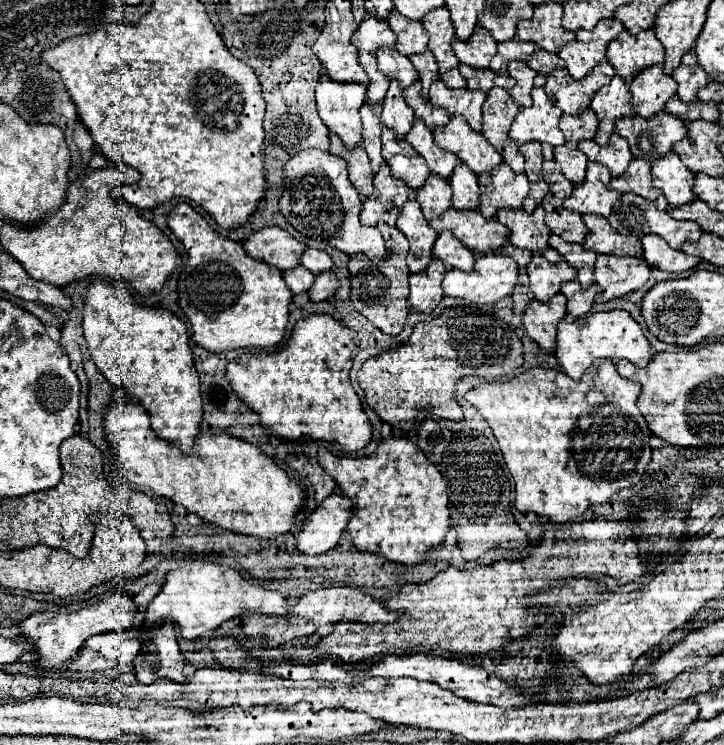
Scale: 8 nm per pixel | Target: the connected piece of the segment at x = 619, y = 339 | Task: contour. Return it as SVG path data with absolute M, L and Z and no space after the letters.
M610 310L610 312L596 312L576 320L562 320L558 324L558 346L556 358L562 370L572 378L580 380L582 374L592 366L598 358L608 358L612 362L630 360L638 368L644 368L652 360L650 340L644 336L638 322L626 310Z

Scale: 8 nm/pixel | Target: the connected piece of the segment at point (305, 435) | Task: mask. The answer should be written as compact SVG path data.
M312 314L304 320L298 320L288 340L286 348L272 354L242 354L234 358L226 376L232 384L236 396L258 414L260 424L276 438L282 440L326 440L338 442L348 452L362 450L372 440L372 424L362 408L358 394L354 392L348 372L352 368L352 358L356 354L356 344L352 340L352 330L342 326L328 314Z

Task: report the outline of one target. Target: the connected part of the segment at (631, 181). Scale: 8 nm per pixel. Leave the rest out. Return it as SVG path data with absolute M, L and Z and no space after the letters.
M632 160L632 164L628 166L628 170L622 176L612 178L610 188L618 190L618 192L634 192L634 194L654 202L656 208L668 210L666 196L652 184L652 166L646 160Z

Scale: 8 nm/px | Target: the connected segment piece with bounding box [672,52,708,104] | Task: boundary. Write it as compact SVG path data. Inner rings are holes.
M688 52L680 66L672 72L672 78L678 82L678 98L682 102L692 102L696 100L696 92L708 84L708 74L696 64L696 56Z

